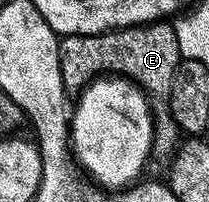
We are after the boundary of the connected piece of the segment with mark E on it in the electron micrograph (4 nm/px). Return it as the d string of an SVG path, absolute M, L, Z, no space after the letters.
M165 19L136 26L135 33L137 37L125 37L129 35L61 37L59 63L63 83L66 90L80 91L90 81L102 75L120 75L138 85L155 110L155 136L151 157L154 162L157 160L161 167L165 167L173 160L179 144L179 130L175 119L169 114L169 96L173 90L175 71L183 59L179 51L179 39L175 39L172 24Z

